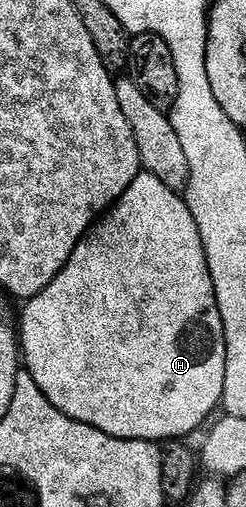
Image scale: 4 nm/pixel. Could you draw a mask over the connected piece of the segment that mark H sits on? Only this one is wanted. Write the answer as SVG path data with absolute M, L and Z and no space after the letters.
M141 171L124 190L113 208L97 222L91 224L85 238L72 250L72 258L52 278L43 292L25 301L20 324L20 356L25 371L40 386L42 396L68 418L84 422L112 438L121 440L148 440L151 442L178 442L190 438L194 431L215 411L219 411L224 394L224 370L226 369L226 335L224 322L216 302L216 290L212 286L212 274L208 270L208 258L204 254L204 242L200 230L196 230L196 218L188 210L185 199L172 191L160 178Z

